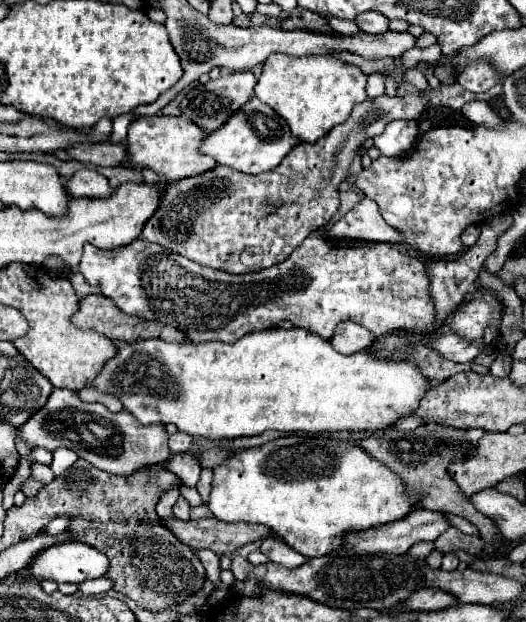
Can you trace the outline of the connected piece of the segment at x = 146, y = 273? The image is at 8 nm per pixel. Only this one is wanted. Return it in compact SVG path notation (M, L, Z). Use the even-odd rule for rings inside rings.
M312 232L304 240L304 244L298 246L284 262L258 272L234 276L222 270L212 270L208 266L188 260L186 256L168 252L158 244L148 244L148 240L138 238L128 246L112 250L100 250L92 244L86 244L78 268L90 286L98 288L100 294L104 294L106 298L114 300L116 306L126 314L144 320L158 320L162 324L172 324L180 328L180 332L184 332L190 342L236 342L246 334L272 328L282 320L290 320L294 326L328 340L338 322L350 320L368 328L376 336L384 336L390 332L406 332L424 338L428 346L432 346L446 360L452 362L474 362L474 358L482 352L480 342L470 342L454 334L448 326L448 320L444 320L440 328L434 326L434 306L430 302L424 264L418 258L404 256L398 248L390 244L374 244L374 248L348 248L348 244L332 244Z

